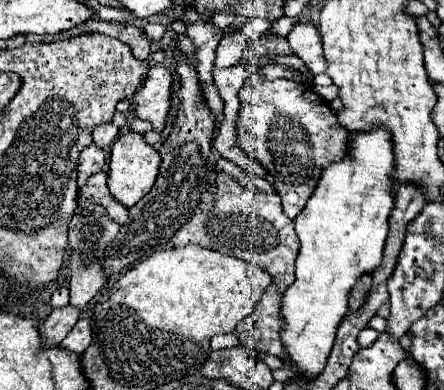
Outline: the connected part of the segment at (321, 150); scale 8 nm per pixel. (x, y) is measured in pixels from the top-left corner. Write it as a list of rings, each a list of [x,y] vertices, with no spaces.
[[[249,77],[245,85],[239,91],[239,119],[237,119],[237,143],[251,153],[265,169],[267,173],[273,173],[275,189],[283,201],[283,211],[287,217],[295,217],[305,207],[307,199],[311,197],[323,169],[329,165],[331,155],[329,153],[343,153],[347,131],[337,125],[335,113],[329,109],[327,101],[323,101],[317,93],[311,91],[311,87],[303,83],[295,83],[289,79],[255,79]]]

